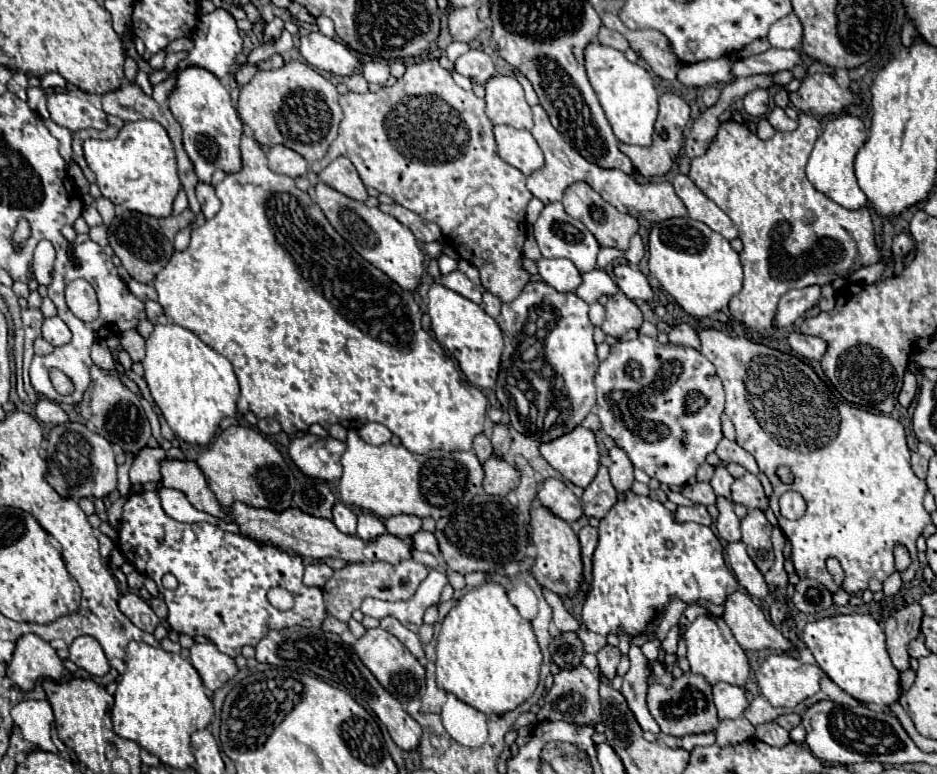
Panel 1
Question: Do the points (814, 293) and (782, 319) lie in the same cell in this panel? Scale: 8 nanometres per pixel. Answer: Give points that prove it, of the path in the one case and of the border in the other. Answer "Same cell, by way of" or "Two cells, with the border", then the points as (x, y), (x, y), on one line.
Same cell, by way of (807, 303)

